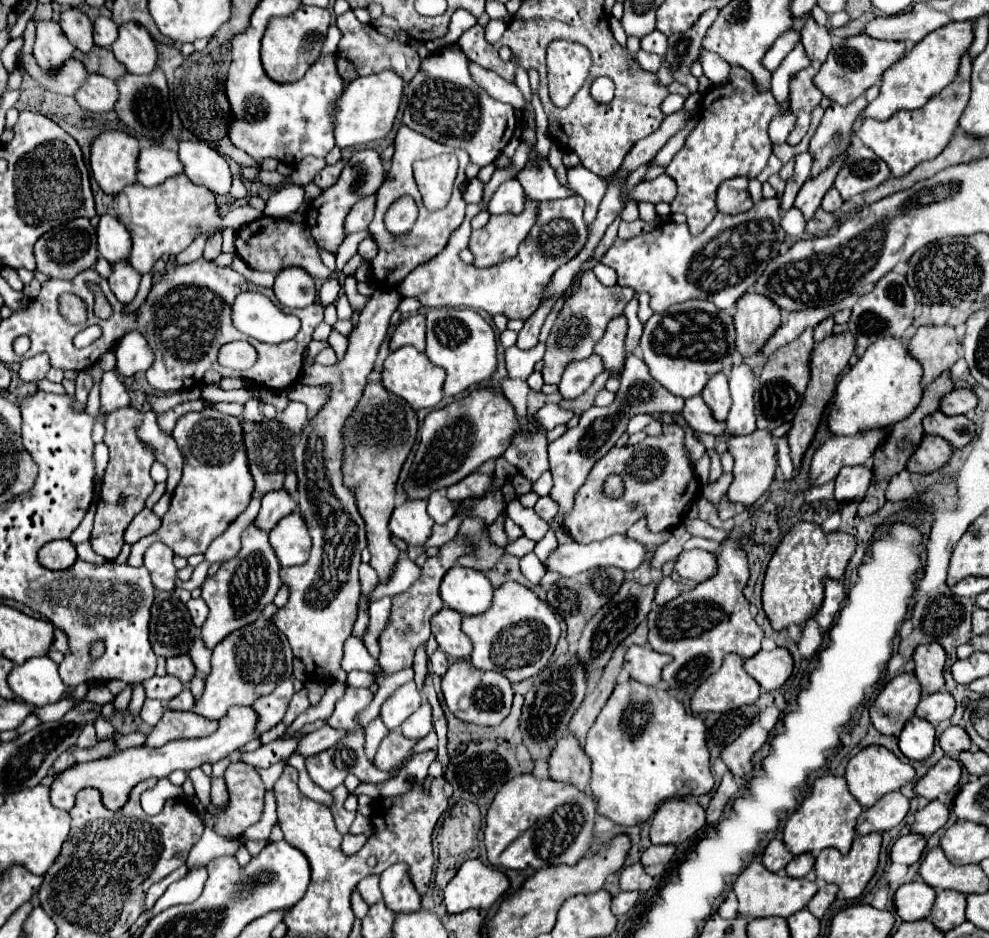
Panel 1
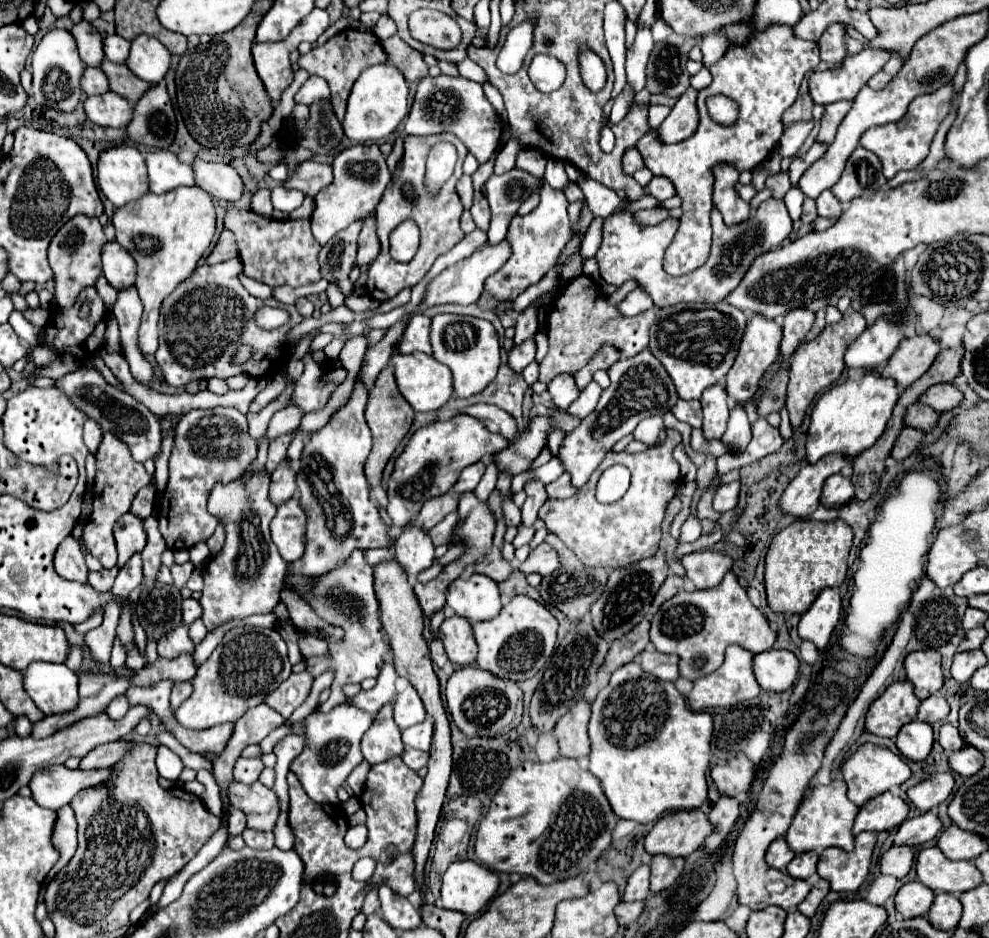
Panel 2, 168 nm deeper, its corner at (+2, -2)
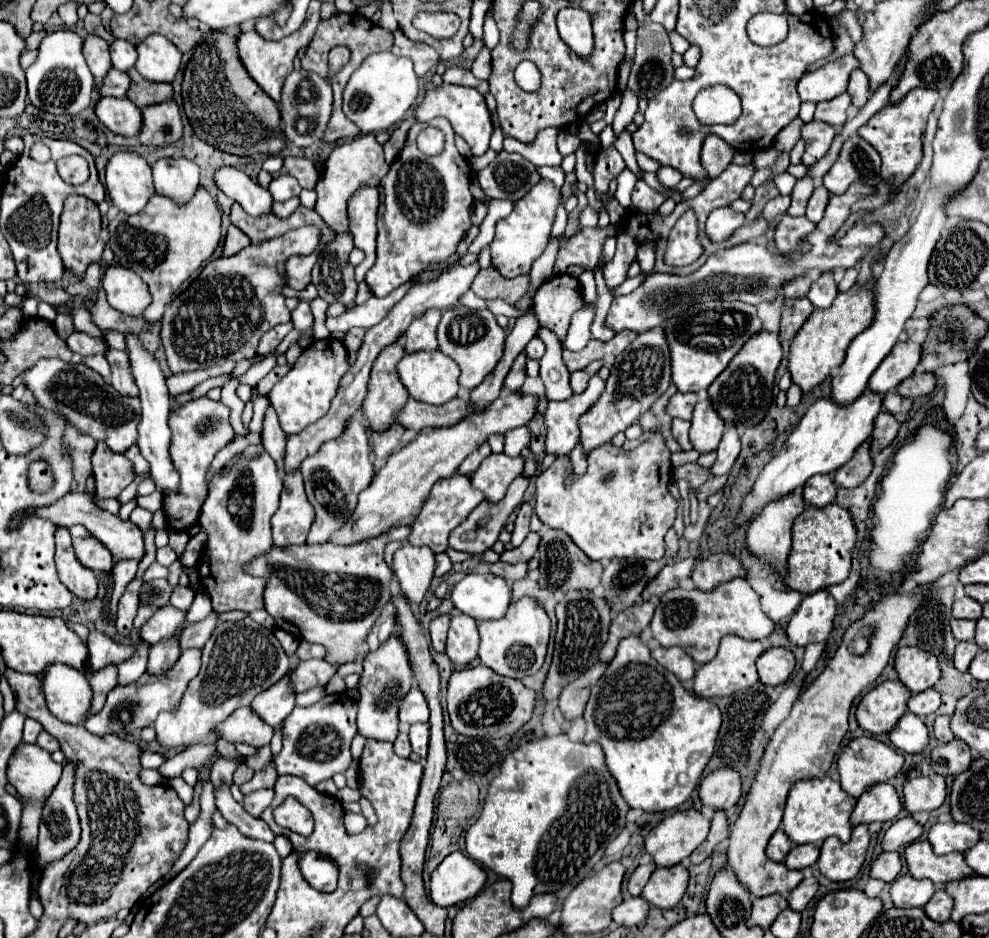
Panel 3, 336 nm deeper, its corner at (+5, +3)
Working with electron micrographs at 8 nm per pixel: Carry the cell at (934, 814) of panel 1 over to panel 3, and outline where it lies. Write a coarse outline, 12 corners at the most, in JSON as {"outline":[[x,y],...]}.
{"outline":[[913,816],[897,820],[883,836],[887,852],[913,844],[923,826]]}

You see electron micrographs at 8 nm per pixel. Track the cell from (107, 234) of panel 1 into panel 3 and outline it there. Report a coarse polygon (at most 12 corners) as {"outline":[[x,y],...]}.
{"outline":[[109,264],[103,278],[109,304],[141,316],[151,302],[131,268]]}

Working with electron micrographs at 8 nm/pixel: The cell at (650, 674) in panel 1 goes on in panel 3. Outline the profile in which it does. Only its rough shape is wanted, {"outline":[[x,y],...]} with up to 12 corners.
{"outline":[[655,648],[651,656],[679,680],[695,676],[681,648]]}

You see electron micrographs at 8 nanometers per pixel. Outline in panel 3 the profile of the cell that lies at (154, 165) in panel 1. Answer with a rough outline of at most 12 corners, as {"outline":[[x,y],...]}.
{"outline":[[187,158],[153,164],[155,192],[187,202],[199,166]]}

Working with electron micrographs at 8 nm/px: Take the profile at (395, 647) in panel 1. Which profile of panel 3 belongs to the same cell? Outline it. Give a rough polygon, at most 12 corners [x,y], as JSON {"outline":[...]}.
{"outline":[[491,454],[471,476],[471,486],[495,504],[523,472],[521,456]]}

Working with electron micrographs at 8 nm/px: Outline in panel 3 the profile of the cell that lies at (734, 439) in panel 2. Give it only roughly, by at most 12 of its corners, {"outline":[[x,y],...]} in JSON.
{"outline":[[727,424],[713,476],[727,474],[741,452],[735,424]]}

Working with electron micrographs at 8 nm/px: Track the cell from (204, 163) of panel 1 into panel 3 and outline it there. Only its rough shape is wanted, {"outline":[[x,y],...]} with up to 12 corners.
{"outline":[[221,166],[217,188],[251,216],[271,212],[269,190],[243,170]]}

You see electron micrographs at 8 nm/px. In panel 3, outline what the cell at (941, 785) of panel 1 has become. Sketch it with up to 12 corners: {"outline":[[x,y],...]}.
{"outline":[[941,774],[903,786],[909,814],[935,810],[947,796]]}

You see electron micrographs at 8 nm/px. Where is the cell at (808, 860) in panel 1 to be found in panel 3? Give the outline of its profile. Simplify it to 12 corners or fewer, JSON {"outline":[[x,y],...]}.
{"outline":[[817,844],[793,846],[785,866],[803,870],[819,860]]}

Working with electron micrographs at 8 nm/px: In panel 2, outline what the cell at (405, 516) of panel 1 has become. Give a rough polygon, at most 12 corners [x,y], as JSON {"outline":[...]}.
{"outline":[[406,525],[394,543],[396,561],[414,579],[432,567],[434,545]]}

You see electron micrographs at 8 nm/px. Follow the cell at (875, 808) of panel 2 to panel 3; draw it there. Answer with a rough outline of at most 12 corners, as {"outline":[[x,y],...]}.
{"outline":[[875,784],[857,798],[851,824],[889,822],[901,810],[895,788]]}

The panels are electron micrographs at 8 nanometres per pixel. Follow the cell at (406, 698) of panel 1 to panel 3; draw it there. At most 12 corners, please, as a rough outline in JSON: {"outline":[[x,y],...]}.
{"outline":[[419,688],[401,700],[399,720],[427,722],[429,708]]}

